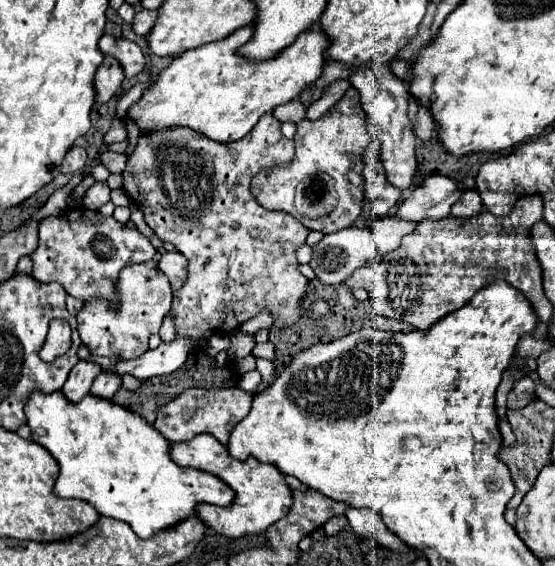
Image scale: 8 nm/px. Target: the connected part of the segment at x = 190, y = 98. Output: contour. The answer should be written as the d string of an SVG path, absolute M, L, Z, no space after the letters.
M245 25L221 41L181 53L157 75L155 83L143 91L141 99L127 109L123 119L137 123L141 133L189 127L219 143L245 137L261 115L271 113L277 105L293 101L307 85L319 79L329 47L329 39L321 29L309 29L275 59L255 63L235 55L251 35L253 25Z

